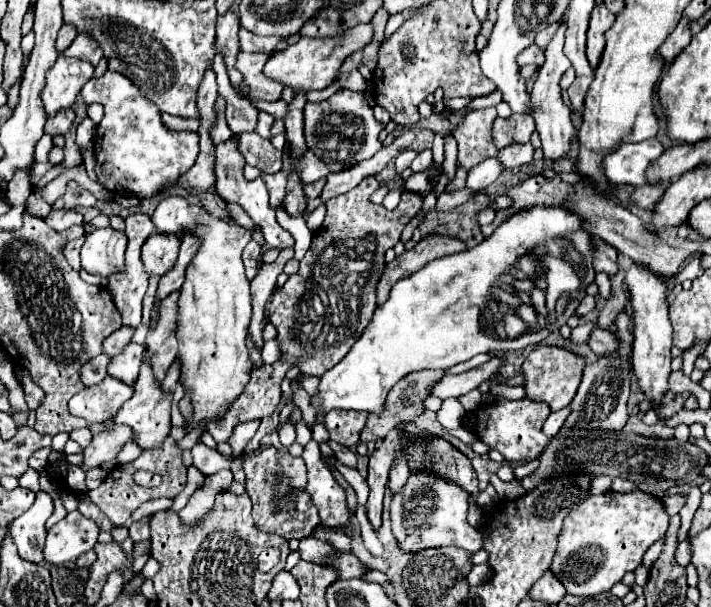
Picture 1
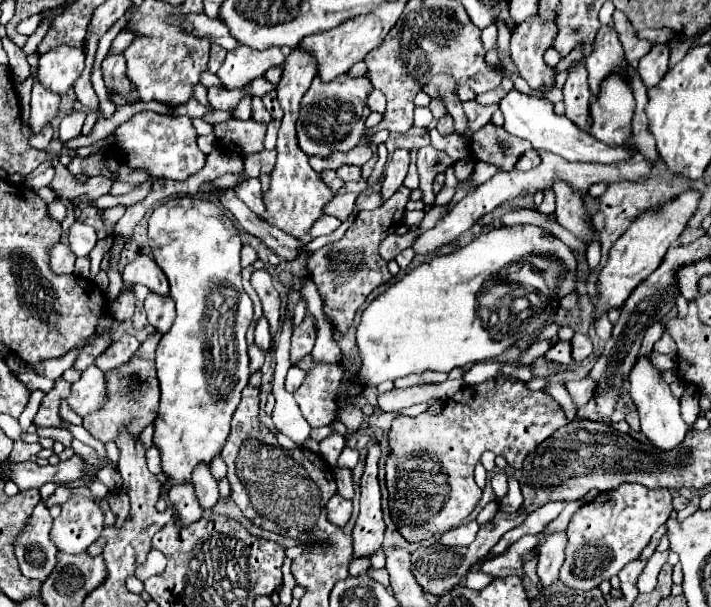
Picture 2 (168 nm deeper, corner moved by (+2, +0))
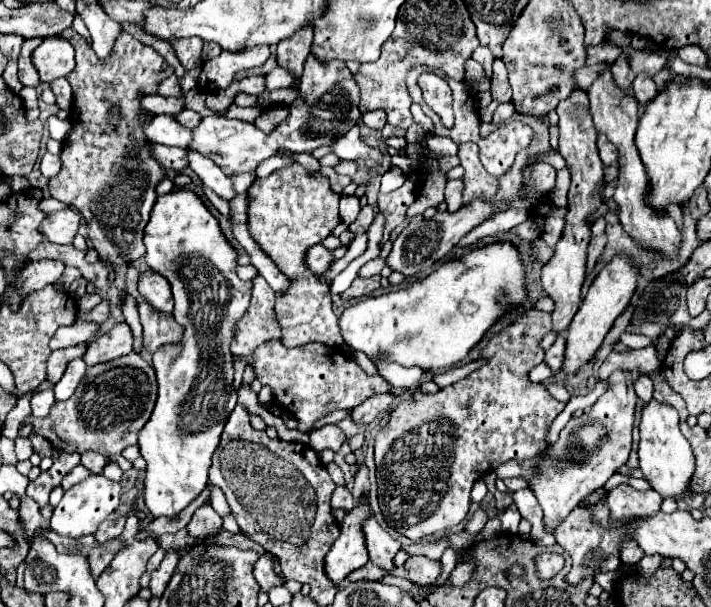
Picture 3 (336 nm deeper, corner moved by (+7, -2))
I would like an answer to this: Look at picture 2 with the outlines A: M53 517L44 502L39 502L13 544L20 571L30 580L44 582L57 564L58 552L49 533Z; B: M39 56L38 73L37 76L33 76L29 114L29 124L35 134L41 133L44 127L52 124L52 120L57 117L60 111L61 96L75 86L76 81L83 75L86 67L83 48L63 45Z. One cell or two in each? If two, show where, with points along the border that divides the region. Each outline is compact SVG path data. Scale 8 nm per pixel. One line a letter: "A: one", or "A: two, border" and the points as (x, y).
A: one
B: two, border (37, 76), (36, 78), (47, 90), (61, 95)

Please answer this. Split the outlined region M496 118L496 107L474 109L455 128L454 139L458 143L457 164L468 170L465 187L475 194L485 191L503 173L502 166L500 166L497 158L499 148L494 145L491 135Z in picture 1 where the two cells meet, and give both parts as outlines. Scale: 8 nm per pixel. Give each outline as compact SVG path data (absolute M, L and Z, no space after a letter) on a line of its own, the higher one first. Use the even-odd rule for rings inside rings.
M496 107L473 110L455 128L458 143L457 164L470 170L487 159L497 158L499 148L492 140L492 126L497 118Z
M498 158L487 159L468 170L465 187L472 193L480 194L494 183L501 173L503 170Z

